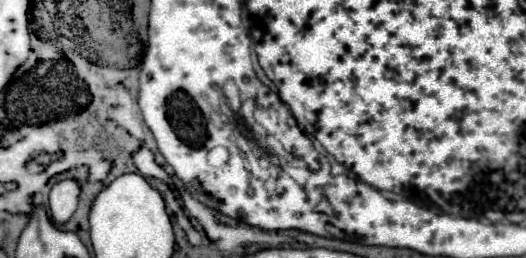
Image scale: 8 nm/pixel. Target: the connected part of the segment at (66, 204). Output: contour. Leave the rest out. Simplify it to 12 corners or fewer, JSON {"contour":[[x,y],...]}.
{"contour":[[60,180],[50,190],[50,216],[64,224],[76,210],[80,184]]}

